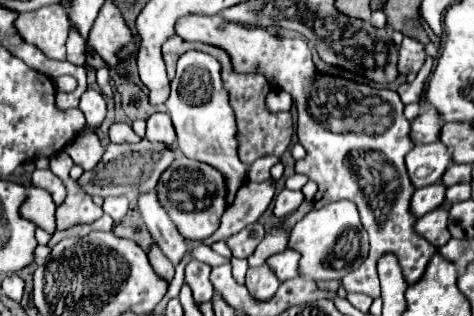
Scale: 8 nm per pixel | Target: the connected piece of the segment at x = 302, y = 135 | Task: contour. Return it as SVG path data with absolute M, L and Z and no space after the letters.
M185 16L175 26L183 40L205 42L223 48L239 74L263 74L267 82L293 96L297 108L297 140L307 150L303 160L297 160L295 172L313 180L319 188L313 206L347 198L357 204L363 228L369 234L369 256L355 270L349 272L341 284L347 292L361 292L379 298L379 256L391 252L397 256L403 278L415 284L423 278L431 256L437 252L433 244L415 234L415 216L409 212L413 194L411 180L405 170L405 154L413 148L409 140L409 122L403 116L403 102L395 90L373 88L369 84L353 82L341 76L321 74L311 58L309 46L301 38L283 38L265 28L239 26L215 16Z

